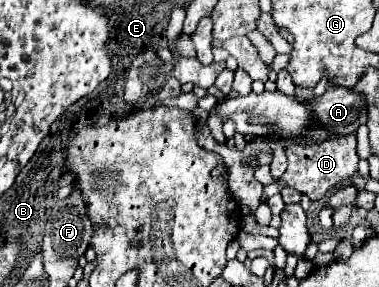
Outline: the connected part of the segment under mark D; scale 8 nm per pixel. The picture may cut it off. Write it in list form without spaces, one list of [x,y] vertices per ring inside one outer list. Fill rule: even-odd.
[[[355,133],[333,137],[333,139],[321,141],[321,143],[313,143],[313,145],[291,145],[285,151],[287,151],[289,167],[283,173],[279,183],[264,186],[264,193],[279,193],[279,189],[282,189],[283,185],[289,185],[289,187],[297,189],[299,193],[305,193],[311,201],[315,201],[315,199],[321,199],[329,189],[333,189],[341,181],[349,179],[357,171],[357,163],[359,163]]]

